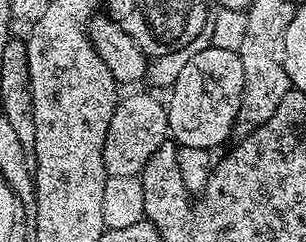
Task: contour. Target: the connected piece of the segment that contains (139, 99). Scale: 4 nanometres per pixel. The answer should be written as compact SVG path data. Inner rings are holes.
M133 94L120 99L112 114L111 124L104 141L104 170L108 177L139 176L147 160L164 147L169 136L168 109L147 94Z

